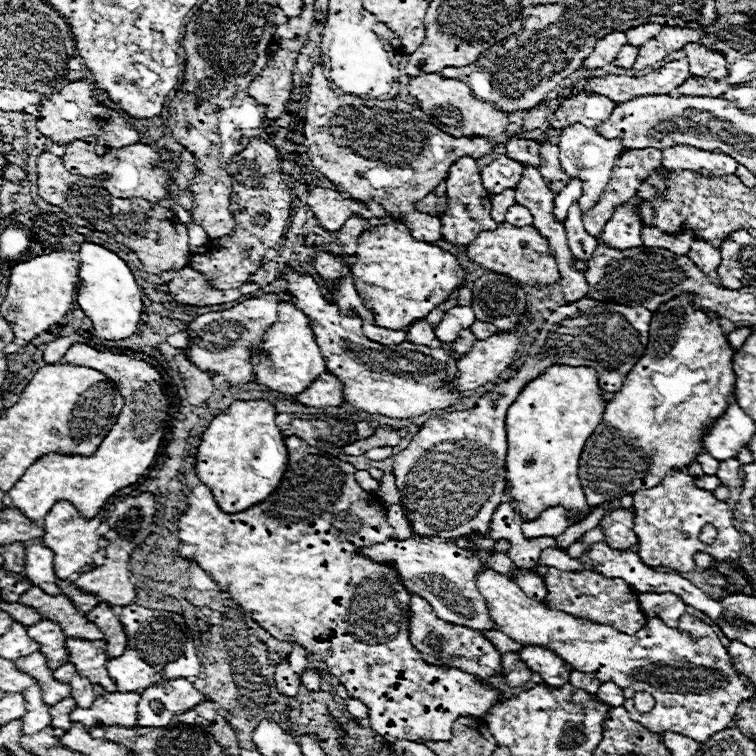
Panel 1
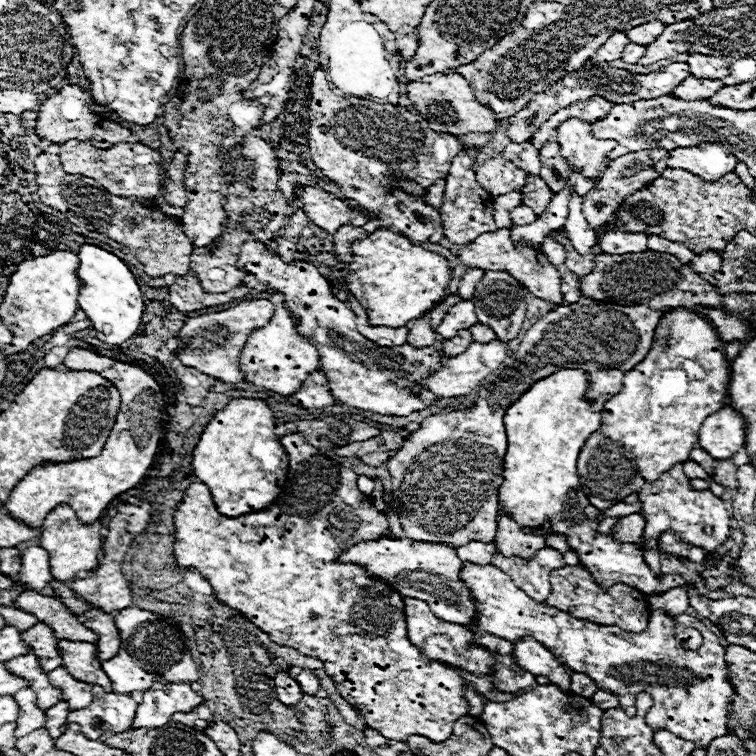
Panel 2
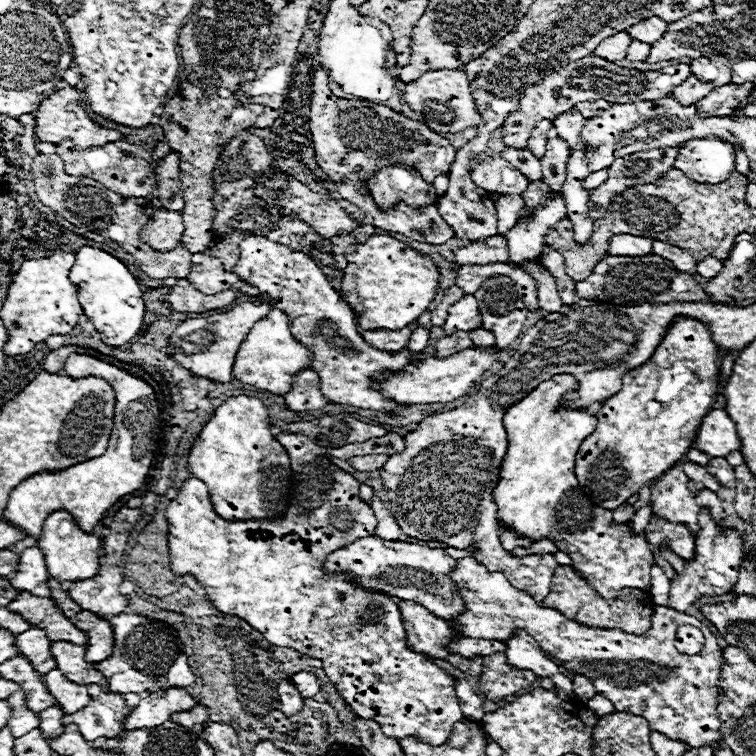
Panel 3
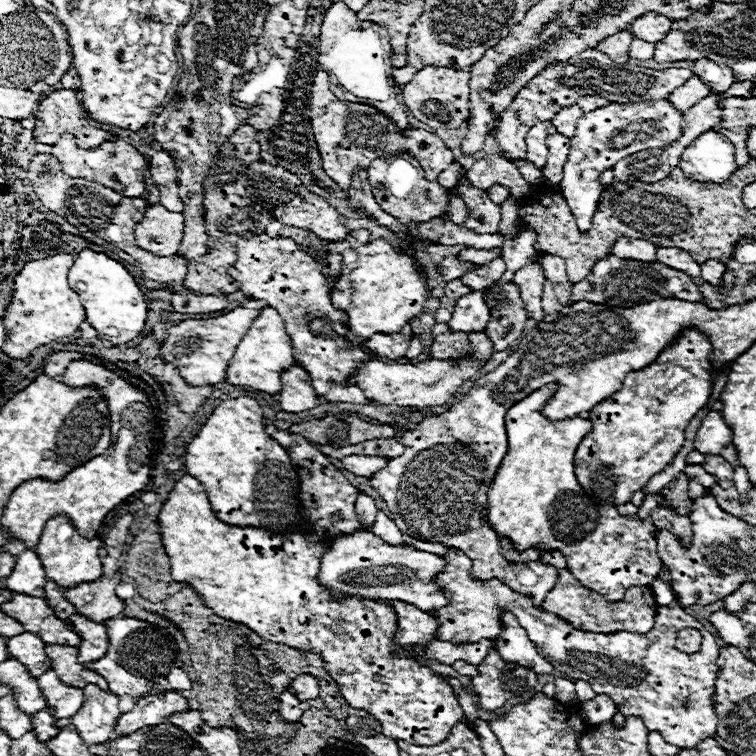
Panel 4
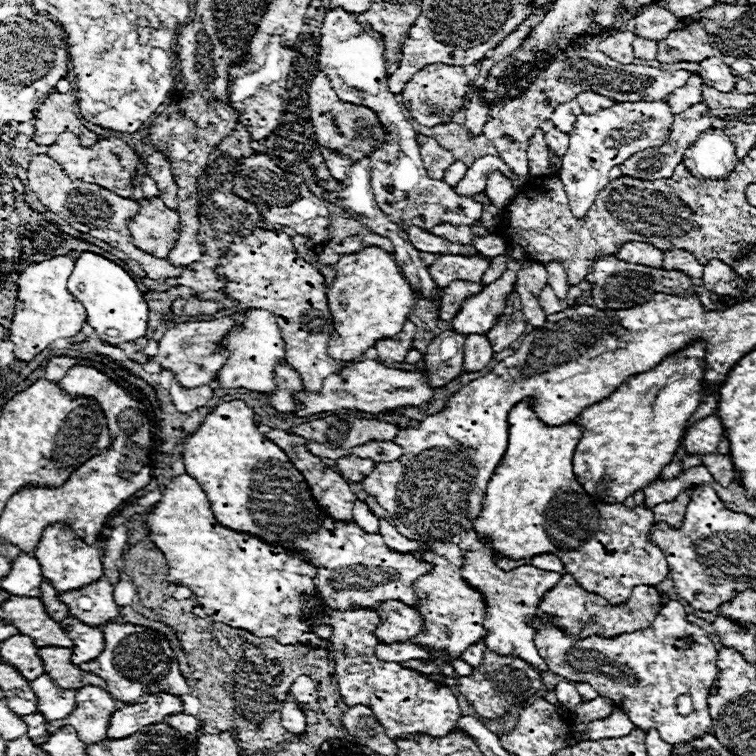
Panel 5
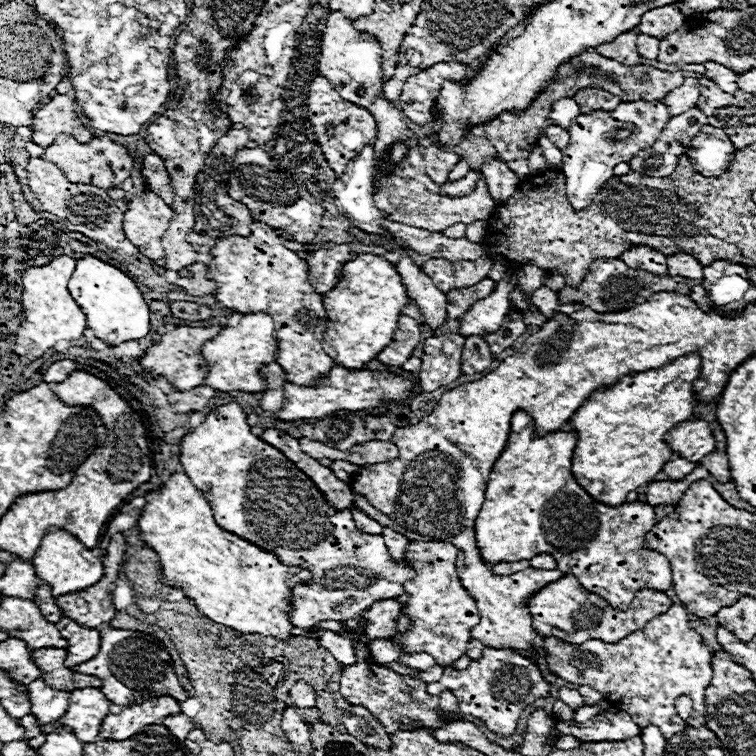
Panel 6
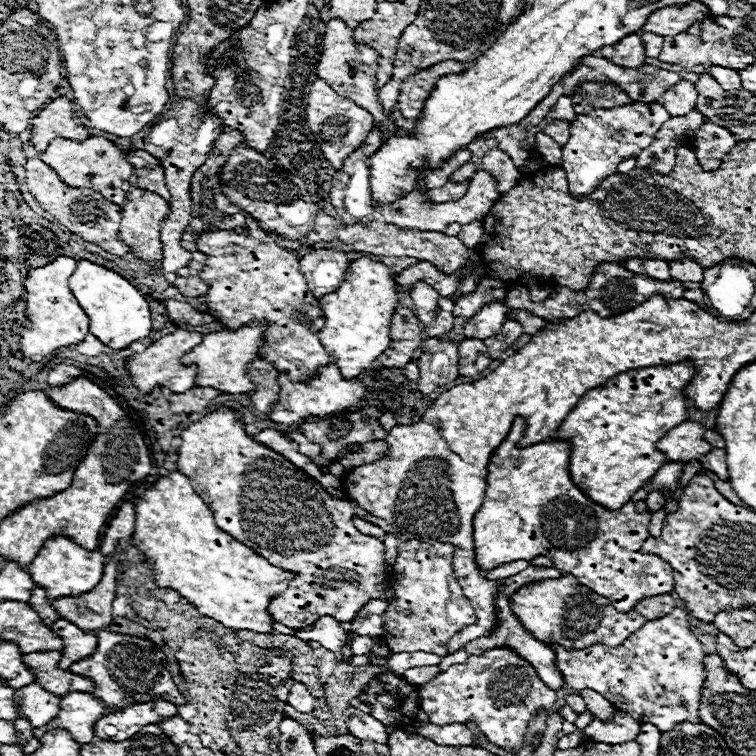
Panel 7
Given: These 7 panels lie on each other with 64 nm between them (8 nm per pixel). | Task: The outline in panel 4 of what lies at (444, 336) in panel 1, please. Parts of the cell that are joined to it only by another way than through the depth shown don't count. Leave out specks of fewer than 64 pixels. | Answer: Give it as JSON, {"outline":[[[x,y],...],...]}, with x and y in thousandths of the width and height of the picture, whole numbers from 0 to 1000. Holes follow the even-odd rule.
{"outline":[[[630,384],[611,392],[593,426],[598,439],[640,439],[648,423],[648,407],[643,402],[643,384]]]}

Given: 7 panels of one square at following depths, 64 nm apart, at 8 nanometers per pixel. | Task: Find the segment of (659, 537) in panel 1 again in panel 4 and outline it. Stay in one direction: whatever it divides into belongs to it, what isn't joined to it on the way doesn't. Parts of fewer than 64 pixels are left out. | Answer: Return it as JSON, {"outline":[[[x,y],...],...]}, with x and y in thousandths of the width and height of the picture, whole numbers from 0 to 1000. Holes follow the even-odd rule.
{"outline":[[[899,627],[892,638],[886,638],[881,646],[876,646],[876,653],[881,656],[881,661],[876,667],[878,669],[889,667],[899,680],[910,683],[915,661],[910,659],[907,648],[910,648],[910,632],[907,632],[907,627]],[[876,770],[876,772],[862,772],[862,780],[868,783],[868,796],[873,802],[884,802],[889,794],[892,794],[892,786],[889,780]]]}

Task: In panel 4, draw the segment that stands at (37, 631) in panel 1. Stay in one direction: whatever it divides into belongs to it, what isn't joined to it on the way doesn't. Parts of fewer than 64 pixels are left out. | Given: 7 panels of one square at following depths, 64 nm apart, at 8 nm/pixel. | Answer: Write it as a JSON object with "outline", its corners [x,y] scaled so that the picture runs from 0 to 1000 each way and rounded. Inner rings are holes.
{"outline":[[[32,836],[26,841],[16,841],[16,844],[11,844],[8,854],[11,854],[13,870],[32,878],[42,897],[50,897],[53,892],[66,886],[66,873],[58,865],[61,854],[48,839]]]}

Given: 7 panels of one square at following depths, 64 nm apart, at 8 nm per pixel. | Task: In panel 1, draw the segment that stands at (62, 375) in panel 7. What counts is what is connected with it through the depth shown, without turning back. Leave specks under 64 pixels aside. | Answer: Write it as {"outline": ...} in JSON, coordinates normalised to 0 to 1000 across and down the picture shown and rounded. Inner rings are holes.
{"outline":[[[93,442],[93,444],[82,447],[82,450],[71,450],[71,452],[66,452],[66,455],[61,458],[61,463],[58,463],[58,479],[61,479],[61,481],[77,481],[98,452],[114,455],[116,450],[114,450],[111,444],[103,444],[103,442]]]}

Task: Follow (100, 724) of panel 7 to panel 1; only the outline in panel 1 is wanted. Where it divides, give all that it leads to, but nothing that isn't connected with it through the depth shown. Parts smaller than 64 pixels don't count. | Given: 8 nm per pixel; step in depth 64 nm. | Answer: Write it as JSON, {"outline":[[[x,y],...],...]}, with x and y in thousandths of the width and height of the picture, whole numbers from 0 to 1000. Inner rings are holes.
{"outline":[[[220,899],[188,915],[180,960],[212,963],[220,960],[233,942],[246,942],[257,931],[270,929],[272,921],[249,899]]]}

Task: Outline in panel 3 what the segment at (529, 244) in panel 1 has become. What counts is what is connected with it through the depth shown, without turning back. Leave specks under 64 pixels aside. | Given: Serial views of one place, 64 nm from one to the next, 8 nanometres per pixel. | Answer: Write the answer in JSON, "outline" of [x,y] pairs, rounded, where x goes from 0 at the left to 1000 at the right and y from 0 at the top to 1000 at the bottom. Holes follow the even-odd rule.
{"outline":[[[664,310],[646,315],[643,320],[624,320],[624,323],[606,329],[601,336],[601,345],[610,352],[653,349],[672,344],[672,325]],[[704,344],[693,352],[696,357],[704,360],[704,365],[712,373],[712,394],[714,394],[714,407],[722,413],[741,413],[741,407],[746,405],[738,384],[735,384],[735,370],[725,362],[725,357],[720,357],[720,352],[712,344]]]}

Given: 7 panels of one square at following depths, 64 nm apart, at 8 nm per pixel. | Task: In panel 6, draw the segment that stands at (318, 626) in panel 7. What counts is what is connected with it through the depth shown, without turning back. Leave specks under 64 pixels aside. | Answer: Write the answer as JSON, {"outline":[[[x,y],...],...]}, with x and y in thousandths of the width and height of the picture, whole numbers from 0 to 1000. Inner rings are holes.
{"outline":[[[426,833],[423,841],[415,844],[415,847],[421,847],[421,852],[426,857],[431,857],[450,878],[458,878],[458,881],[471,878],[471,868],[468,868],[468,860],[463,857],[463,847],[455,844],[455,841],[450,841],[447,836]],[[556,862],[556,865],[532,865],[524,876],[537,881],[537,884],[553,884],[553,886],[563,886],[563,884],[577,878],[577,873],[571,868],[566,868],[563,862]]]}

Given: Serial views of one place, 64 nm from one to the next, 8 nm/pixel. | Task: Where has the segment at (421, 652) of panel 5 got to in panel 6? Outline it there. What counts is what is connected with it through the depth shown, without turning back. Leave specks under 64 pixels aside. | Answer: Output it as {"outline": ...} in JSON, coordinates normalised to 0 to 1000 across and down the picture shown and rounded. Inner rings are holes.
{"outline":[[[495,845],[488,849],[488,861],[497,877],[511,878],[524,874],[519,873],[519,861],[534,861],[534,858],[517,847]]]}

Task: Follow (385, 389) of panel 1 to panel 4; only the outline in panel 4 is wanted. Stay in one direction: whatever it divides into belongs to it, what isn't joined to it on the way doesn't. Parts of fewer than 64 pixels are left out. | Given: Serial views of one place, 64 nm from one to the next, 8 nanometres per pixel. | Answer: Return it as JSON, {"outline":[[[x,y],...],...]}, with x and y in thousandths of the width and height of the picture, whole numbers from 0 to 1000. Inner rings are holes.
{"outline":[[[336,310],[331,315],[317,315],[317,320],[312,323],[312,347],[302,354],[302,362],[315,376],[315,384],[320,384],[325,389],[325,394],[352,397],[352,402],[357,407],[365,407],[368,415],[376,421],[378,439],[381,439],[386,460],[389,460],[389,474],[392,474],[394,484],[410,495],[410,508],[413,508],[413,513],[415,513],[415,519],[421,524],[431,524],[437,532],[487,534],[487,529],[481,529],[481,521],[476,519],[476,513],[452,511],[455,503],[466,492],[471,492],[474,481],[487,476],[487,471],[484,471],[484,466],[479,460],[474,460],[474,458],[468,460],[468,458],[463,458],[463,452],[458,452],[458,434],[452,429],[452,423],[458,418],[452,413],[442,410],[442,405],[437,399],[439,378],[434,376],[429,362],[423,362],[421,349],[405,333],[399,333],[399,331],[386,331],[386,333],[378,331],[368,312],[360,315],[354,310]]]}

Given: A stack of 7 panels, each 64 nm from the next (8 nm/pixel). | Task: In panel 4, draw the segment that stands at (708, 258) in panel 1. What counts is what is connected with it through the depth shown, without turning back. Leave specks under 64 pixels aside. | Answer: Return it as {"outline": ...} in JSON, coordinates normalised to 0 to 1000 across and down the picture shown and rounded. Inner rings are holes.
{"outline":[[[934,344],[929,349],[929,368],[931,368],[931,373],[937,373],[942,378],[950,378],[955,373],[958,360],[960,360],[960,352],[950,344]]]}

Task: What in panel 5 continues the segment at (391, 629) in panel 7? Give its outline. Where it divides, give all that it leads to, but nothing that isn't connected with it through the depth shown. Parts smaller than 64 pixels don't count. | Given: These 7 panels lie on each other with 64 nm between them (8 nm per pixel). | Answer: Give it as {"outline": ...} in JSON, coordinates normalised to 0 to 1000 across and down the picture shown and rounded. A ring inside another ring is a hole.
{"outline":[[[574,717],[566,725],[558,728],[548,728],[548,735],[558,735],[558,741],[571,743],[574,751],[571,757],[563,757],[561,762],[556,762],[545,778],[548,786],[553,791],[553,802],[550,807],[556,810],[556,815],[561,817],[561,831],[556,836],[556,841],[548,841],[542,849],[563,854],[569,860],[571,873],[585,884],[587,892],[601,889],[598,876],[590,876],[587,868],[582,868],[582,862],[593,862],[593,868],[598,873],[608,870],[611,862],[632,849],[640,841],[640,831],[638,831],[638,820],[640,820],[640,794],[635,788],[632,780],[622,778],[614,765],[608,762],[608,746],[611,746],[611,728],[603,720],[595,717]]]}

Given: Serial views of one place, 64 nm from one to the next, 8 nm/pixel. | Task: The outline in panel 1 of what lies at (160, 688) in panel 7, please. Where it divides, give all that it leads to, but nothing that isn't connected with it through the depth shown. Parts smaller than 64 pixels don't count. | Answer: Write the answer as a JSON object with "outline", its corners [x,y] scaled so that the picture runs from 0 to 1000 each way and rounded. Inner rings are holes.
{"outline":[[[180,799],[159,807],[159,823],[167,833],[169,852],[161,868],[143,873],[140,884],[148,894],[156,915],[188,915],[214,899],[259,899],[265,892],[265,876],[257,860],[254,839],[246,831],[238,812],[217,807],[196,807]]]}

